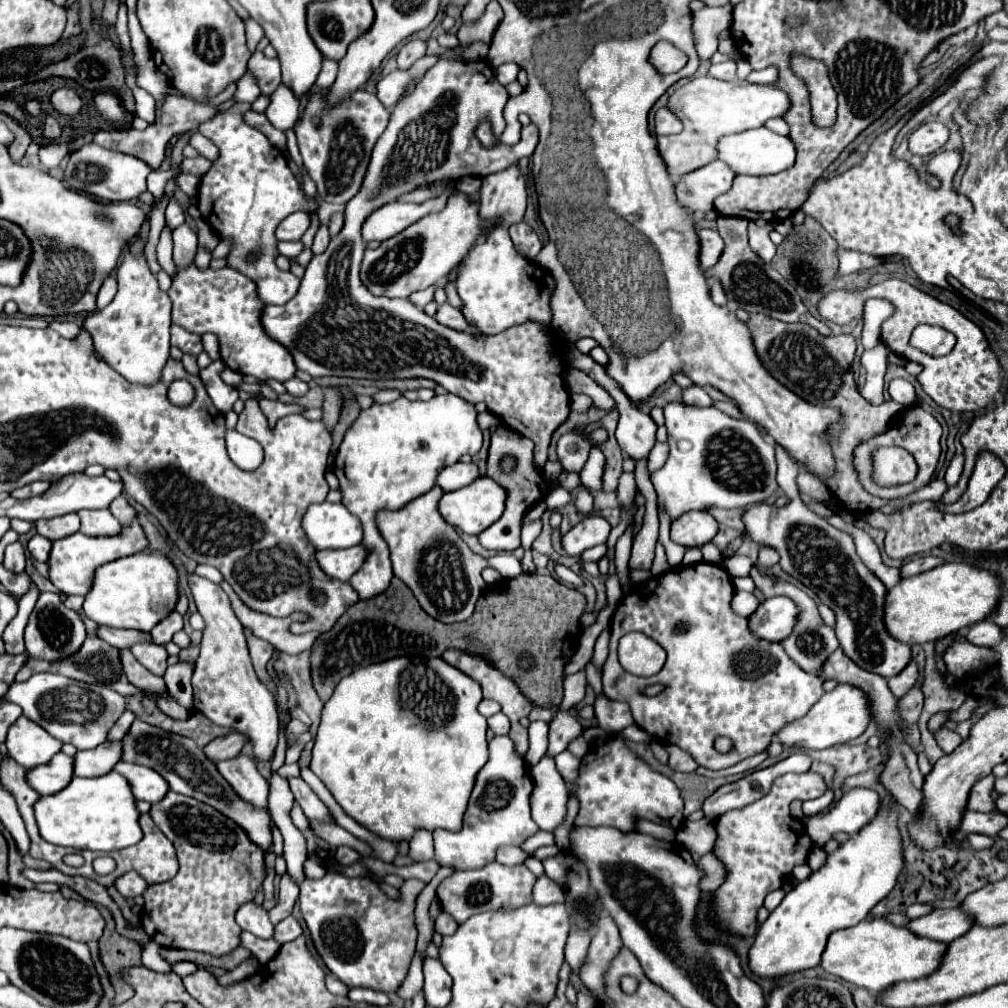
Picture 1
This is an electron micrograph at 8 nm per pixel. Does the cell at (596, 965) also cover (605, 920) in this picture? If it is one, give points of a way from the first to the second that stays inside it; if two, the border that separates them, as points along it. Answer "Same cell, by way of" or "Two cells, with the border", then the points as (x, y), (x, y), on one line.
Same cell, by way of (600, 943)

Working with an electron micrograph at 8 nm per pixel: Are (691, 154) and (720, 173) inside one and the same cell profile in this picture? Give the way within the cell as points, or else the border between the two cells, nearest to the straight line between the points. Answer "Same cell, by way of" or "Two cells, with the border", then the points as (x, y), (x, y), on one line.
Two cells, with the border (675, 182), (680, 178), (680, 175), (696, 170), (716, 159)

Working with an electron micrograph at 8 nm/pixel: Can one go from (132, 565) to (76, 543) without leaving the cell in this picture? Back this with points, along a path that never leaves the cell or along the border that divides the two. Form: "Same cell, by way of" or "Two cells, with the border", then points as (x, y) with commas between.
Two cells, with the border (84, 596), (90, 590), (95, 570), (99, 566), (148, 549)

